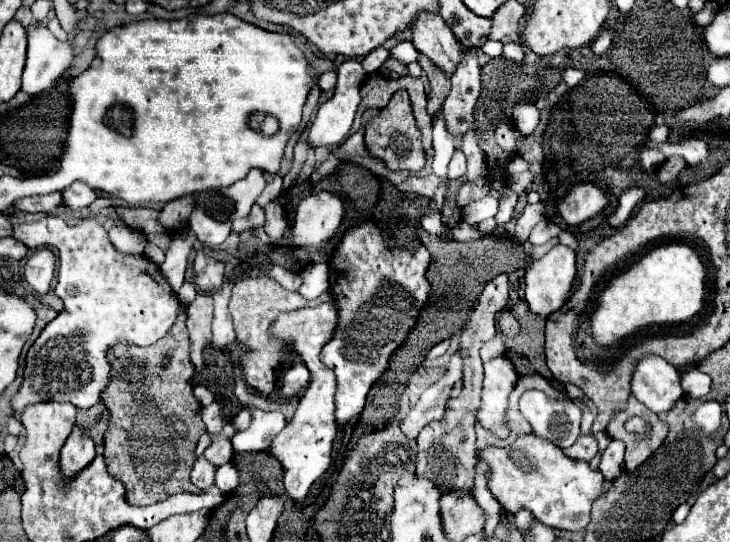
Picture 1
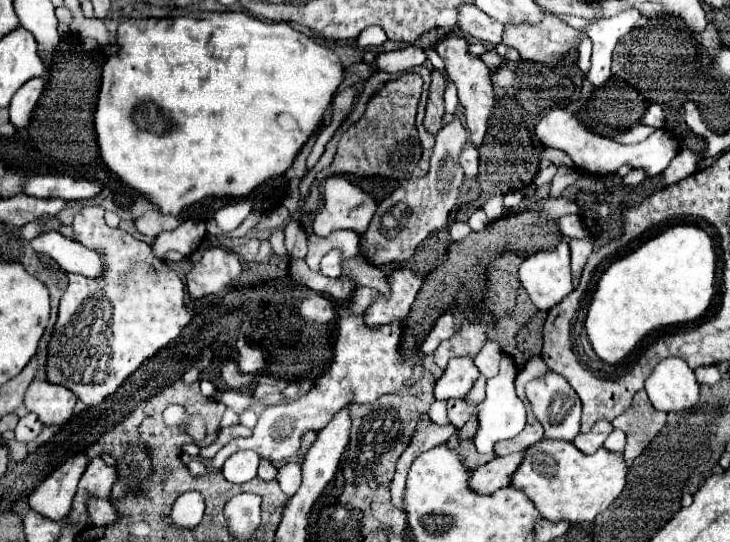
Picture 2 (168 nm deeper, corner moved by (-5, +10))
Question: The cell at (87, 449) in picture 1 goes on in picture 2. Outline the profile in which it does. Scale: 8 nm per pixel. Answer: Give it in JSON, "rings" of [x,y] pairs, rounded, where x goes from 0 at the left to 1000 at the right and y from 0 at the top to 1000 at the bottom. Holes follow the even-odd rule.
{"rings":[[[115,834],[88,852],[47,904],[38,923],[41,937],[74,963],[90,956],[99,937],[99,919],[104,911],[107,886],[115,875],[118,860],[121,845]]]}

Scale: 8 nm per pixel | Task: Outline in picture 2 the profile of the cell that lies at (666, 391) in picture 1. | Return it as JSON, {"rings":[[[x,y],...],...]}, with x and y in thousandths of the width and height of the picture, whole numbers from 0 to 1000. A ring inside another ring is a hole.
{"rings":[[[910,661],[885,697],[885,723],[899,756],[934,760],[956,742],[959,708],[934,661]]]}

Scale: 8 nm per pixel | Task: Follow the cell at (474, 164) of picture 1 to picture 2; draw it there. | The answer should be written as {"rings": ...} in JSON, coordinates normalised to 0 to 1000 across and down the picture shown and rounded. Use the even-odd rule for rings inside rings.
{"rings":[[[616,66],[616,70],[605,74],[600,81],[597,96],[608,111],[616,148],[627,159],[627,177],[630,177],[630,192],[636,199],[636,218],[638,218],[638,236],[644,244],[644,258],[652,273],[658,273],[660,255],[666,247],[671,203],[677,199],[677,166],[674,166],[674,151],[671,151],[671,129],[658,107],[641,100],[641,77],[627,66]]]}

